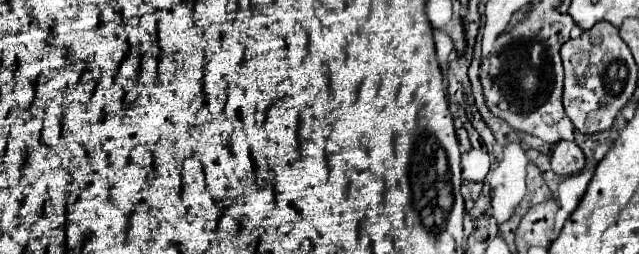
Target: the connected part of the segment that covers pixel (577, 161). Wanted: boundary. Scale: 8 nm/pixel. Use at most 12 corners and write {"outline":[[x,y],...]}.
{"outline":[[558,141],[552,171],[574,175],[584,169],[584,153],[574,141]]}

